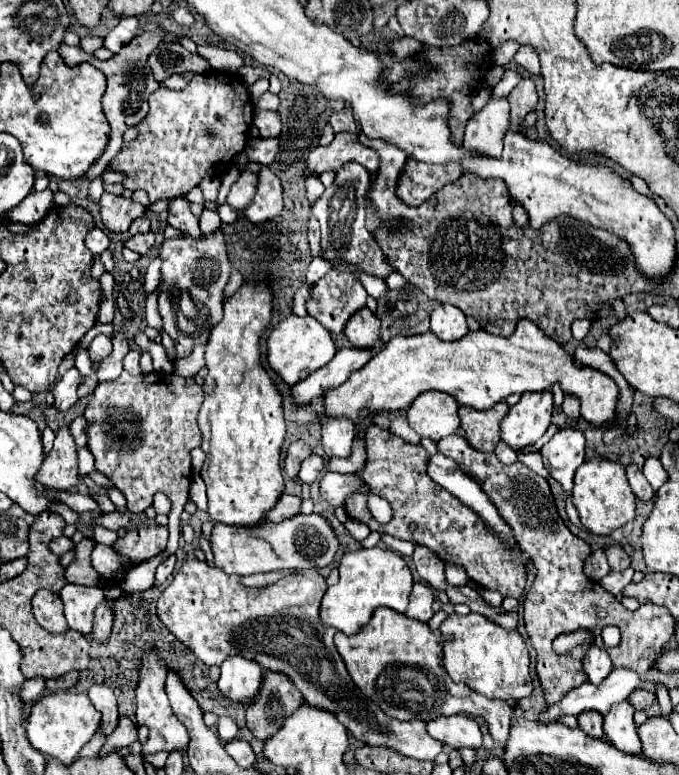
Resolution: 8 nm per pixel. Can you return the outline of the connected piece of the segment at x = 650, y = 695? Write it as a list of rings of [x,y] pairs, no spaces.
[[[635,689],[631,695],[629,695],[631,703],[635,705],[635,709],[647,709],[655,703],[655,693],[653,691],[647,691],[647,689]]]

